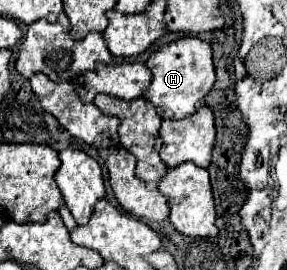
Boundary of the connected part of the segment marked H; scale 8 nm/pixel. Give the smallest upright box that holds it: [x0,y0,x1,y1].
[145,37,215,119]

